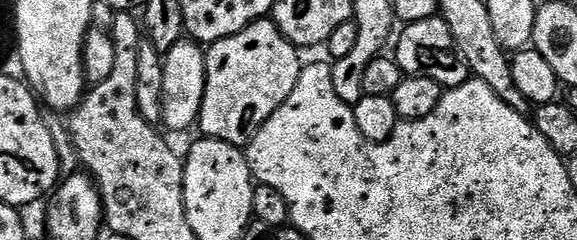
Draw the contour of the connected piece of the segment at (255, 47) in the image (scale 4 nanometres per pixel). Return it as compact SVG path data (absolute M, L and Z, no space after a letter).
M271 20L251 22L250 25L229 38L223 38L207 47L206 60L206 92L202 100L202 112L198 123L199 133L206 138L229 142L232 146L247 147L257 132L278 112L278 108L294 92L294 84L298 84L298 76L302 69L302 61L297 47L282 36L282 32Z

